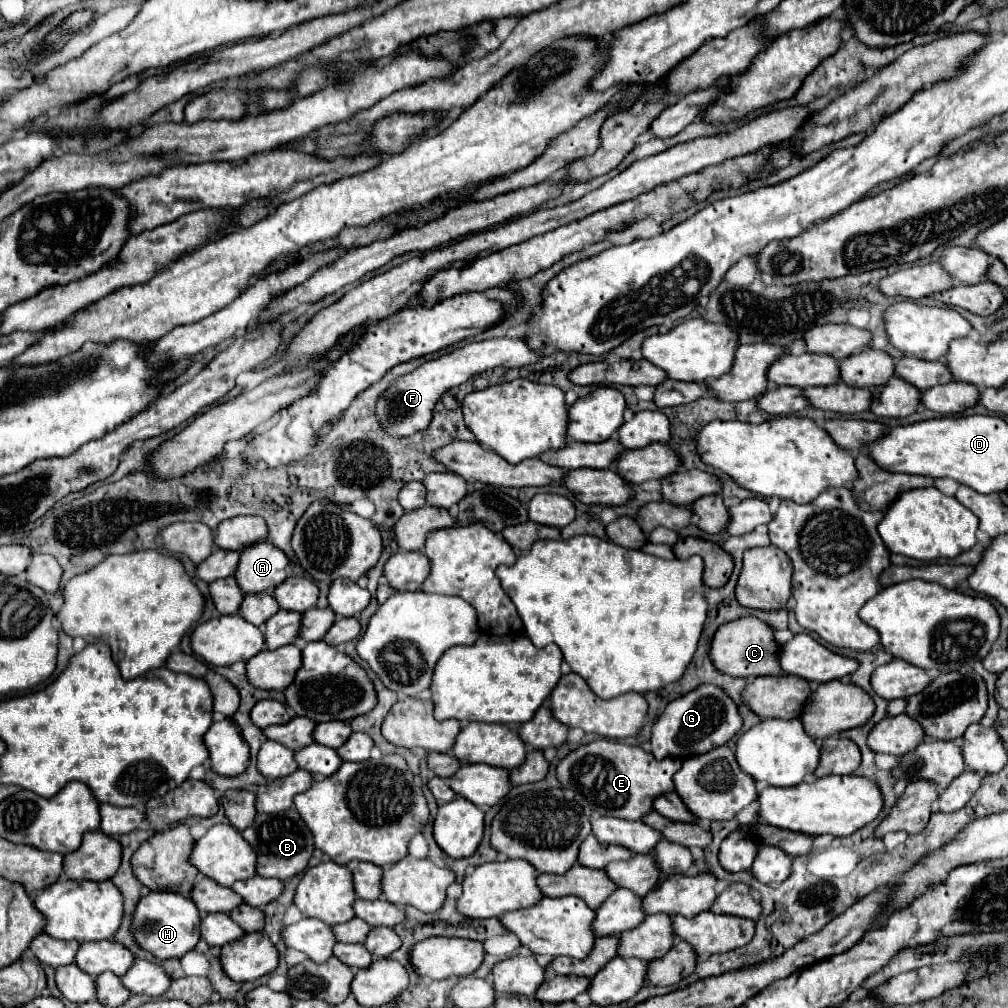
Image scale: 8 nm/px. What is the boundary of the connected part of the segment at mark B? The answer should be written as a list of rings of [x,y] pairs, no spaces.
[[[293,806],[281,814],[257,814],[255,822],[247,830],[243,830],[241,836],[257,852],[257,874],[263,878],[277,878],[281,882],[293,878],[295,874],[301,874],[315,850],[311,840],[313,836],[309,836],[309,828],[305,828],[305,822]]]

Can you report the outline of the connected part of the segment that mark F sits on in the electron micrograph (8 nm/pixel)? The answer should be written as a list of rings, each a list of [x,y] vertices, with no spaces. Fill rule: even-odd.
[[[493,338],[493,340],[465,344],[439,358],[423,362],[421,366],[417,366],[413,372],[409,372],[405,376],[395,378],[389,384],[389,388],[377,398],[375,418],[377,418],[379,426],[393,438],[413,436],[415,432],[421,432],[429,426],[435,404],[451,388],[461,386],[469,378],[483,374],[487,370],[493,370],[493,368],[519,368],[525,364],[537,362],[541,358],[543,358],[543,352],[531,352],[529,346],[525,344],[525,340],[521,340],[521,338]]]

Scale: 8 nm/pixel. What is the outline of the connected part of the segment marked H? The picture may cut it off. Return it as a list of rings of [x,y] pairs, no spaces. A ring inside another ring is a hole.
[[[149,892],[141,896],[141,900],[135,906],[133,918],[131,918],[131,934],[137,946],[151,952],[159,960],[167,958],[181,958],[185,952],[193,950],[199,942],[197,928],[199,928],[201,916],[197,908],[193,908],[193,902],[183,898],[175,892]]]

